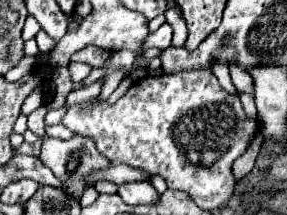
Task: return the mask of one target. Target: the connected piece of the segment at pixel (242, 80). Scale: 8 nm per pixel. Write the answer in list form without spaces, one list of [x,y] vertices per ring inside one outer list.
[[[231,62],[229,64],[229,72],[231,72],[231,80],[233,80],[233,84],[235,84],[237,90],[247,92],[247,94],[253,94],[253,84],[249,80],[249,74],[245,70],[241,70],[239,64],[233,64]]]

